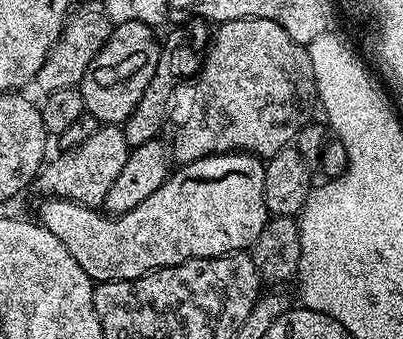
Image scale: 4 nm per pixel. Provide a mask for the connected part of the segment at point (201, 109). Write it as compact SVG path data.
M266 18L228 20L225 24L219 25L215 31L216 33L212 36L212 45L209 46L208 52L206 48L206 55L202 60L199 73L201 76L193 84L187 84L187 82L177 84L176 92L172 95L167 123L170 125L170 132L172 128L170 155L177 165L189 164L207 156L225 156L227 152L248 152L251 156L261 158L278 154L282 149L289 147L295 141L300 128L313 119L312 107L315 109L318 104L314 66L310 62L310 54L308 53L307 47L294 42L294 38L290 38L290 34L286 34L286 30L282 30L282 26L278 26L278 22L270 22Z

